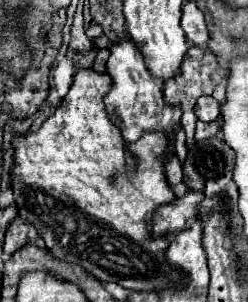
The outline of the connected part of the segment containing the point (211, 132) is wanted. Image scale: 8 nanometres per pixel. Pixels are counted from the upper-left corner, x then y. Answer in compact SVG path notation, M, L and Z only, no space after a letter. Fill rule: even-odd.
M199 121L197 123L197 129L195 129L195 139L201 141L201 139L209 139L209 137L215 137L219 133L219 123L213 121L213 123L203 123Z

